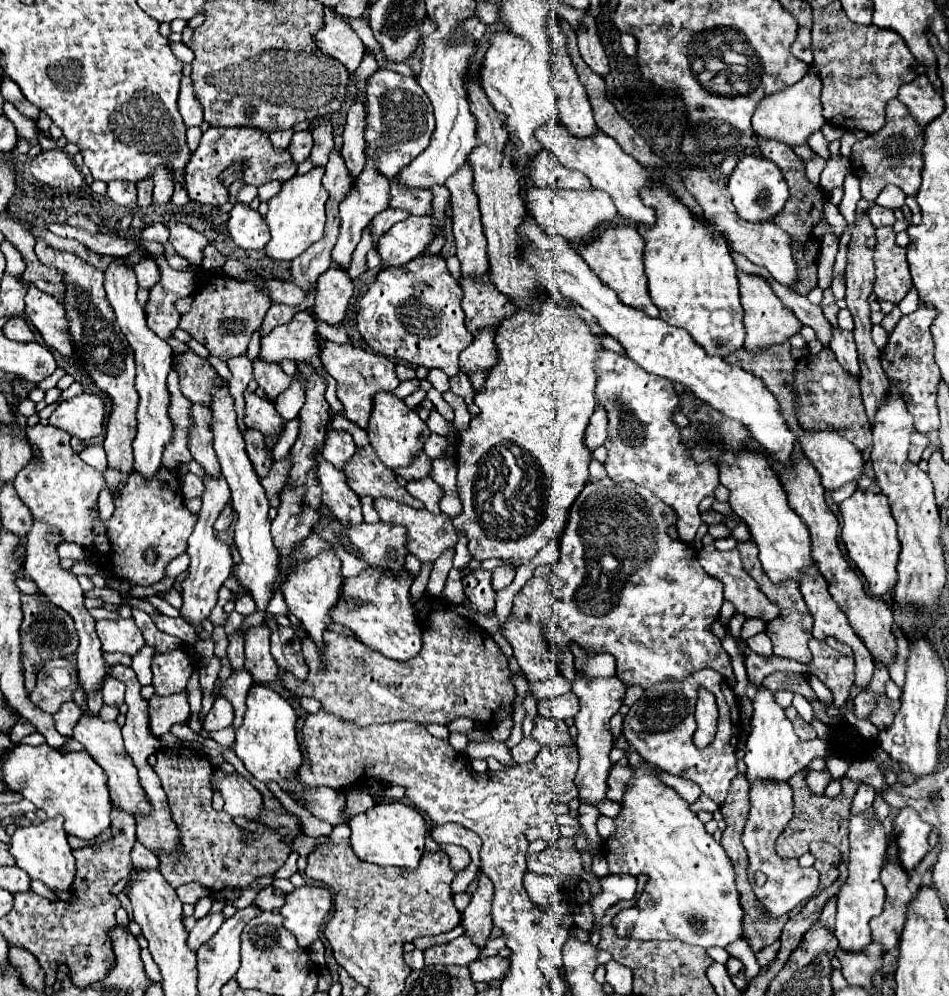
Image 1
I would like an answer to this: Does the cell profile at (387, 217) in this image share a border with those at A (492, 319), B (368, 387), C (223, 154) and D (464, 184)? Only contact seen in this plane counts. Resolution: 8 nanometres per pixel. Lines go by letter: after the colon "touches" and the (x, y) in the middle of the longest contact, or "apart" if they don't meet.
A: apart
B: apart
C: apart
D: apart

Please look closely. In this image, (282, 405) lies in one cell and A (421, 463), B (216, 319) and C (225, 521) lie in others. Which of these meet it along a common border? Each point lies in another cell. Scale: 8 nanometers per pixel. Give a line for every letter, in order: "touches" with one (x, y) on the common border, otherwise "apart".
A: apart
B: apart
C: apart

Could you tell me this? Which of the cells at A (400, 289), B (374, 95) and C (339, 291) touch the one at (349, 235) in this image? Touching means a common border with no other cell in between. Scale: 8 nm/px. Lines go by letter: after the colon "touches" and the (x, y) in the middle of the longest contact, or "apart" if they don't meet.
A: apart
B: touches (376, 166)
C: touches (339, 268)

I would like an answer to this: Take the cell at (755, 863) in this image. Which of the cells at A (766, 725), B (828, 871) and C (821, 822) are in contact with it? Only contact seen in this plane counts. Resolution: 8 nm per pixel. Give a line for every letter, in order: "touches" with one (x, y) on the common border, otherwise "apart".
A: touches (768, 781)
B: touches (817, 870)
C: touches (785, 826)

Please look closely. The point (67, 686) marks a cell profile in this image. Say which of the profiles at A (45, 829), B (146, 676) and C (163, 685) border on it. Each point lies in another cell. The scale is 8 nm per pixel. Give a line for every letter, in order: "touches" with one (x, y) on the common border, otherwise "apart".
A: apart
B: apart
C: apart

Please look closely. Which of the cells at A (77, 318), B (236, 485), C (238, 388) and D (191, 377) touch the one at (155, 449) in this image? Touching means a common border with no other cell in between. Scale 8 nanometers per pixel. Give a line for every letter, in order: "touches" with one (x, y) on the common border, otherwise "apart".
A: touches (134, 364)
B: apart
C: apart
D: touches (172, 361)

